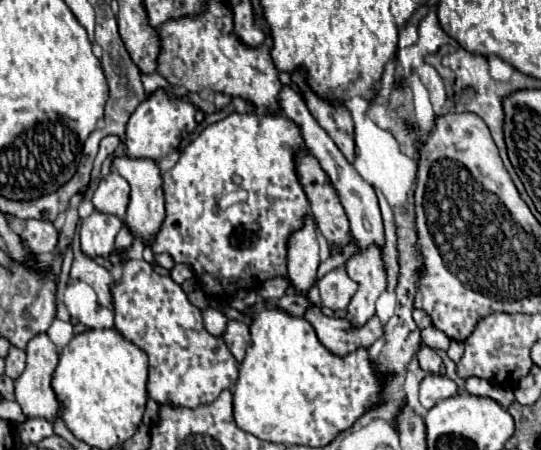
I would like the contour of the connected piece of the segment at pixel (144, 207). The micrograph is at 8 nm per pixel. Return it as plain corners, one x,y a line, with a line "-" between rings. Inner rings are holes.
124,154
124,156
116,156
112,160
112,168
116,172
120,172
128,180
128,184
132,188
128,214
124,218
126,226
144,244
152,244
152,238
156,236
156,232
160,230
160,224
164,220
164,192
162,192
162,174
160,174
158,162
150,160
150,158
128,158

